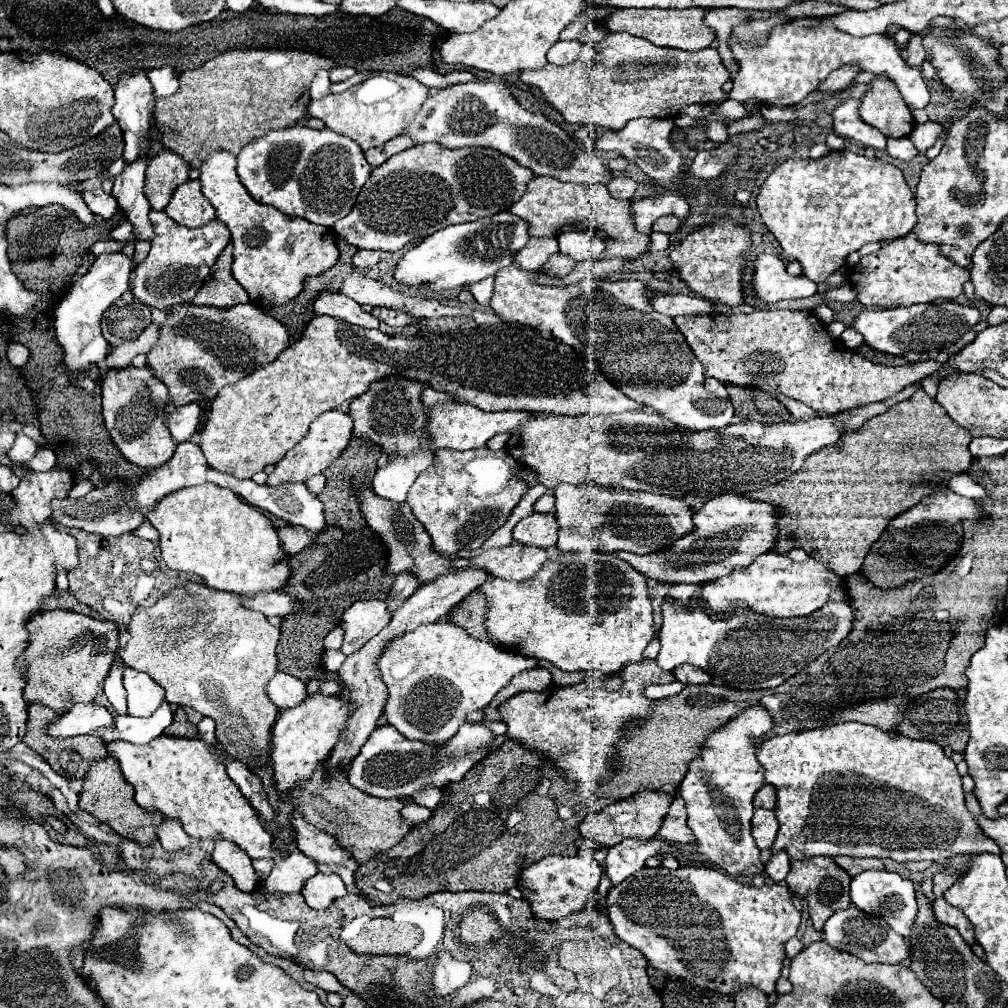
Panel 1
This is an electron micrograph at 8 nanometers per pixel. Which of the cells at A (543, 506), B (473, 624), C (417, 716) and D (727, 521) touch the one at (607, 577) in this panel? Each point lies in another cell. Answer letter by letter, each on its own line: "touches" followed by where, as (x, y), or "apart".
A: apart
B: touches (486, 613)
C: touches (512, 650)
D: touches (630, 565)

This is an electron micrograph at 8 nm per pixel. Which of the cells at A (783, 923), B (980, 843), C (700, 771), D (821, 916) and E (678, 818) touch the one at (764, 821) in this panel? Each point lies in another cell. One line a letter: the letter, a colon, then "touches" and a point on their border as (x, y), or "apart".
A: apart
B: touches (777, 828)
C: touches (751, 830)
D: apart
E: apart

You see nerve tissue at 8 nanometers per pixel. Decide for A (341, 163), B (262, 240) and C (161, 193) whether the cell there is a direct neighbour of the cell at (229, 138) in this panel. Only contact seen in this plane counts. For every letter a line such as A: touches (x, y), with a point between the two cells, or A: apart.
A: touches (265, 134)
B: touches (219, 150)
C: touches (176, 153)

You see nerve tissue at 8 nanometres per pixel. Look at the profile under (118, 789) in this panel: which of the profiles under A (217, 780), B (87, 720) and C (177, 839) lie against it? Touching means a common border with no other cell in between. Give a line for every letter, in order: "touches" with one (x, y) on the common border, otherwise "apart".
A: touches (133, 789)
B: apart
C: touches (158, 828)

